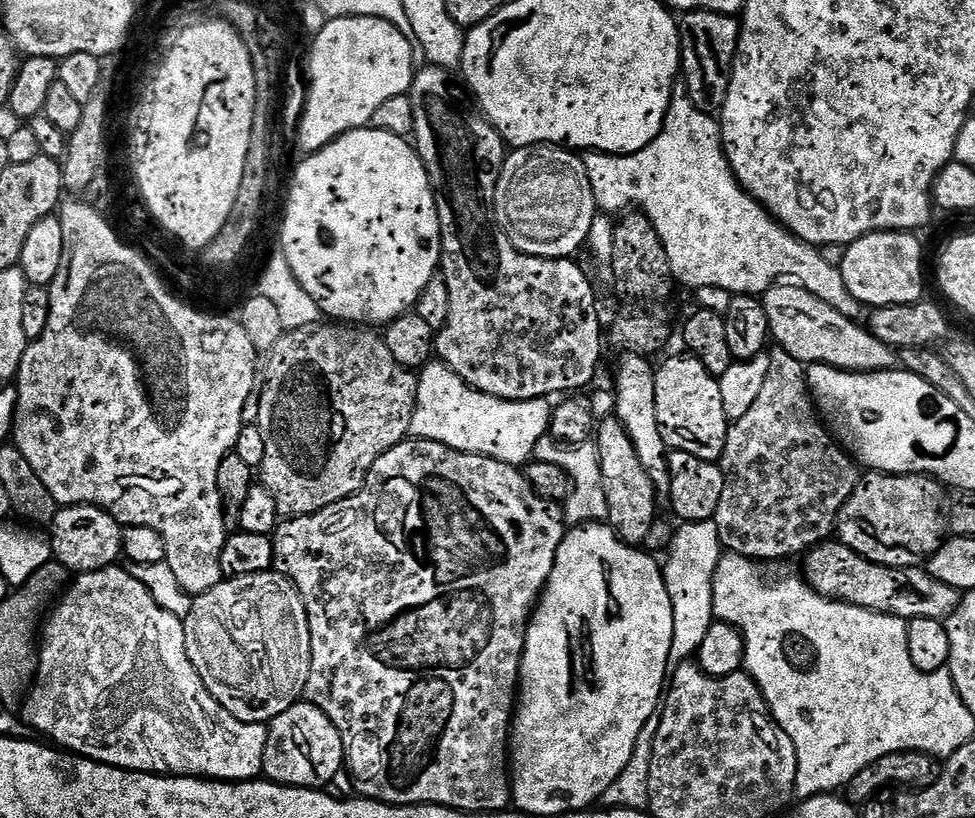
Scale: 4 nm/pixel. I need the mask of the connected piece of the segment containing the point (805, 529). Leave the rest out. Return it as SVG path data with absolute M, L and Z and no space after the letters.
M773 352L762 391L742 418L731 421L724 453L718 461L724 471L722 498L718 498L714 517L718 537L728 552L753 562L799 557L825 543L835 533L836 515L846 506L850 494L854 494L854 486L861 477L861 473L856 472L857 461L834 443L829 429L822 423L808 386L805 365L790 354Z

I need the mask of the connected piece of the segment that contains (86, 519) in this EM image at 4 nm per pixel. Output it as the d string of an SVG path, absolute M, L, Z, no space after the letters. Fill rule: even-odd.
M73 504L57 511L50 525L50 543L55 563L66 566L69 573L97 572L113 567L119 561L116 559L121 559L124 533L121 524L104 509Z

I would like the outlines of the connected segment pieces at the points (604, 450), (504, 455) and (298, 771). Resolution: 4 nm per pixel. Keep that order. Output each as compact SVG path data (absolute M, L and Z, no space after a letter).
M609 418L599 421L594 432L594 443L598 450L602 482L606 490L606 506L608 507L607 523L613 532L626 544L644 546L652 527L656 524L656 487L646 474L642 462L638 462L638 454L634 450L634 442L626 434L619 420Z
M432 360L417 377L416 406L409 435L413 439L436 441L459 452L478 453L522 466L533 457L541 438L549 433L552 409L550 406L546 414L540 414L540 398L511 401L482 394L444 363Z
M301 702L290 706L278 718L274 718L268 724L268 737L266 738L266 754L264 755L263 775L273 784L287 784L290 788L314 788L327 789L328 783L339 774L340 768L345 767L344 743L340 732L330 722L330 718L320 708L313 704Z

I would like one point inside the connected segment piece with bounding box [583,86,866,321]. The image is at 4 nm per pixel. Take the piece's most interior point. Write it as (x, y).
(715, 235)

